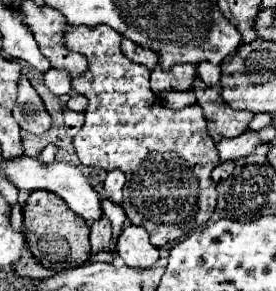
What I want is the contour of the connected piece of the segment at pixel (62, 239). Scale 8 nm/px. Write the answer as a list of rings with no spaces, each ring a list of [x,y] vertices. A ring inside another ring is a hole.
[[[37,190],[29,196],[23,206],[23,234],[31,254],[49,270],[67,270],[81,266],[91,256],[89,244],[89,226],[87,222],[77,216],[69,206],[55,194]],[[59,262],[73,262],[73,264],[59,264]]]

